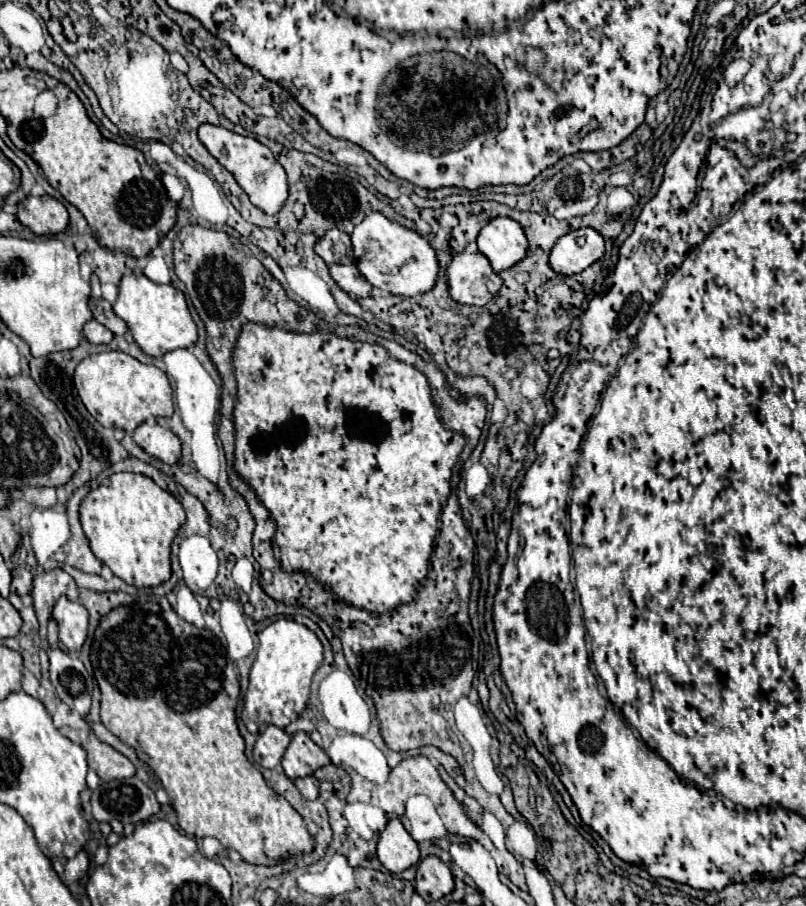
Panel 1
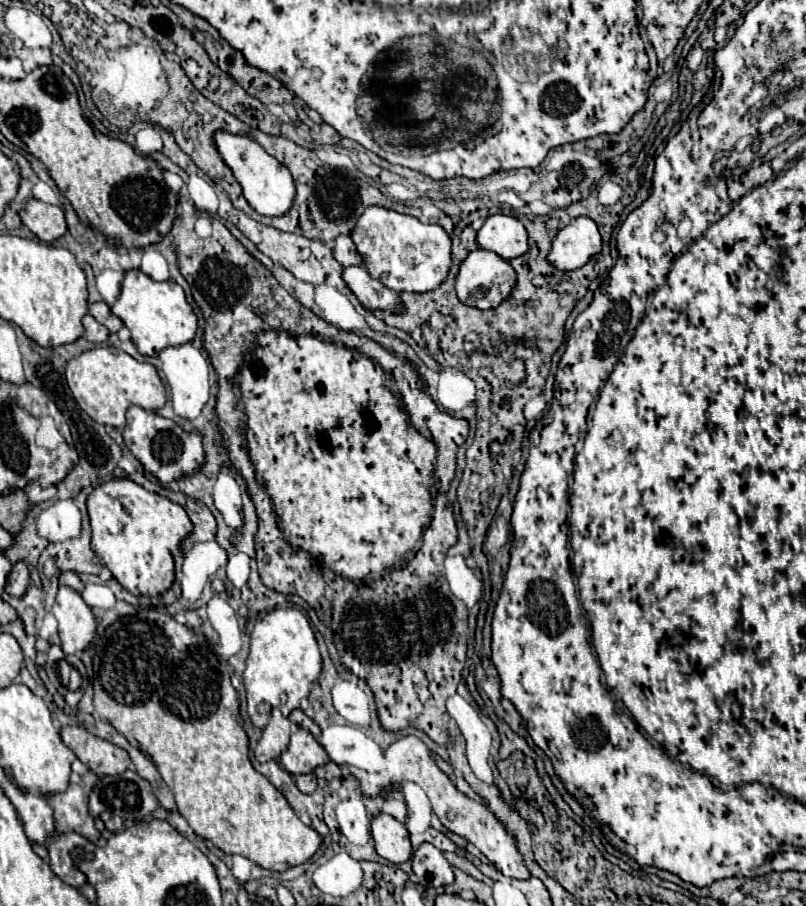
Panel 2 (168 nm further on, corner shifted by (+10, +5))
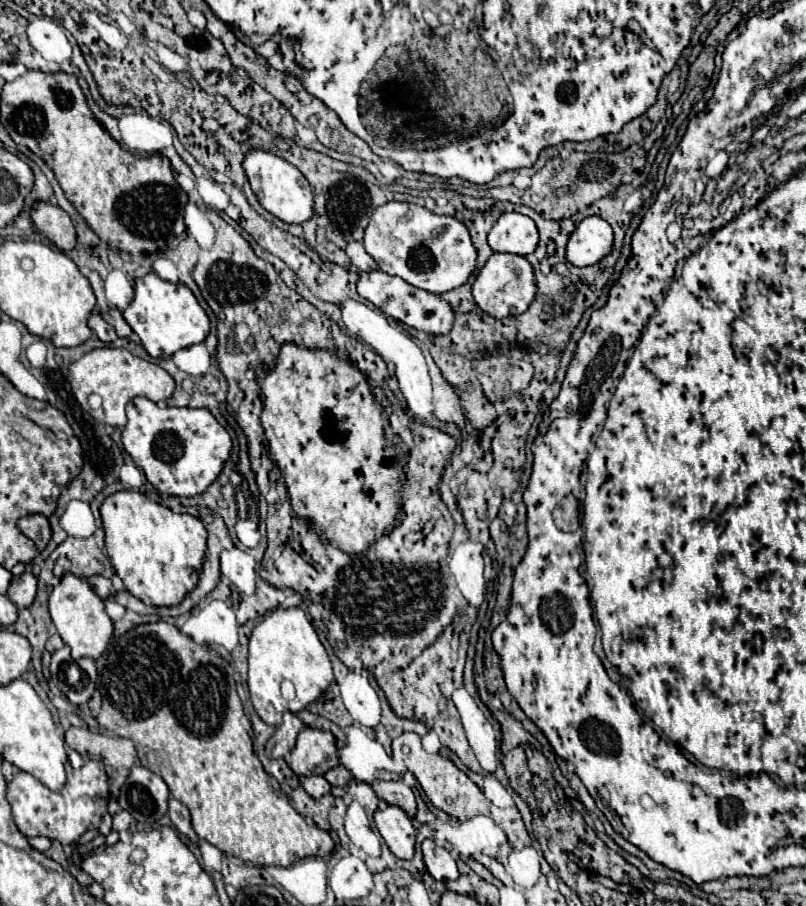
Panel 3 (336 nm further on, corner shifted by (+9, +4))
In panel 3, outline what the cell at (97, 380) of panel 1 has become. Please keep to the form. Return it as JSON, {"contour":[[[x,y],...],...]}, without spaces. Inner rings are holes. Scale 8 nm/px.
{"contour":[[[113,347],[93,349],[91,353],[85,353],[79,361],[75,361],[71,365],[69,379],[71,379],[73,395],[77,397],[79,405],[87,413],[91,413],[91,417],[95,421],[117,427],[117,429],[125,427],[125,405],[129,403],[129,399],[147,397],[147,399],[159,403],[159,401],[167,401],[175,391],[175,381],[163,367],[149,363],[141,357],[135,357],[127,349],[113,349]],[[91,393],[97,393],[103,399],[103,405],[97,411],[93,411],[87,405],[87,397]]]}

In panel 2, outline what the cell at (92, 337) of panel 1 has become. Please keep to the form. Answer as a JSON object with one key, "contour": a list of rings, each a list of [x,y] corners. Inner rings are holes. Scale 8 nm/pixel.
{"contour":[[[86,314],[84,318],[82,318],[82,324],[84,324],[84,330],[86,330],[86,340],[90,340],[90,342],[106,342],[108,340],[108,328],[106,326],[102,326],[100,322],[96,322],[90,314]]]}

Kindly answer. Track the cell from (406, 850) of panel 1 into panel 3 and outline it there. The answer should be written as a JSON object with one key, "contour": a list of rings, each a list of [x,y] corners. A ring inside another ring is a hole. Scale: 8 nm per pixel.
{"contour":[[[387,805],[385,809],[377,809],[373,819],[381,837],[399,859],[411,859],[415,855],[417,831],[411,823],[411,817],[401,807]]]}

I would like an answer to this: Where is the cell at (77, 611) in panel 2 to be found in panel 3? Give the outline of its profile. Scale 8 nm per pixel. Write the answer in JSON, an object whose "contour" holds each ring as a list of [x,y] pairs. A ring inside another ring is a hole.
{"contour":[[[63,575],[59,585],[49,595],[49,613],[53,619],[53,625],[57,627],[59,637],[63,643],[71,647],[71,657],[81,659],[81,657],[91,657],[97,659],[101,653],[107,649],[111,637],[113,637],[113,621],[105,611],[103,599],[93,591],[93,587],[77,577],[77,575]]]}

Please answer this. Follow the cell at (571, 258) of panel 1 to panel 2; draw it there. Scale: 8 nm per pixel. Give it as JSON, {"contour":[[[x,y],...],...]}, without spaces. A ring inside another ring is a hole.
{"contour":[[[580,216],[556,234],[548,258],[550,264],[558,270],[576,270],[582,268],[600,250],[602,240],[596,222]]]}

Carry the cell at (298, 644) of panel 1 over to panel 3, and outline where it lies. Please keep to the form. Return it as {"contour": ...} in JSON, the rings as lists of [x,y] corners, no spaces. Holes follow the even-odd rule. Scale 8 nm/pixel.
{"contour":[[[275,609],[255,629],[249,641],[249,691],[257,715],[279,725],[283,713],[297,713],[317,701],[333,683],[333,669],[315,627],[303,609]]]}

